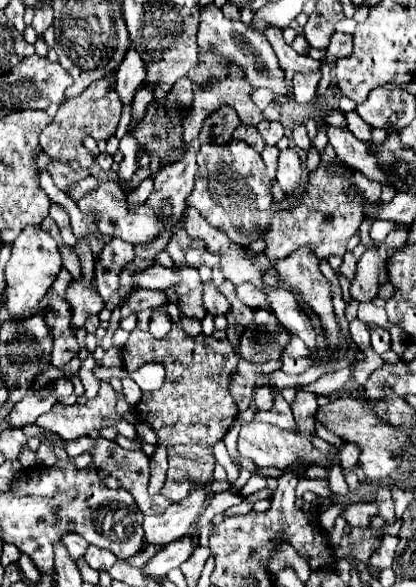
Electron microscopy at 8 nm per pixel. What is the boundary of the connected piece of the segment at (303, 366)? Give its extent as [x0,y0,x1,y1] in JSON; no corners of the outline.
[282,335,314,375]

